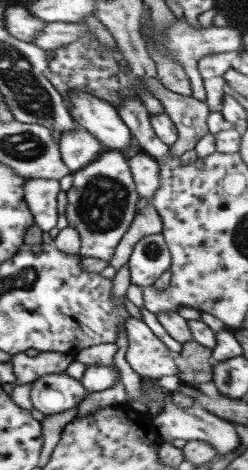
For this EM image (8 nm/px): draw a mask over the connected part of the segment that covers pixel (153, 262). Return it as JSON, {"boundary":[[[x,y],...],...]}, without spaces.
{"boundary":[[[162,233],[143,236],[130,255],[128,265],[130,282],[144,289],[151,289],[153,283],[171,267],[171,256]]]}

